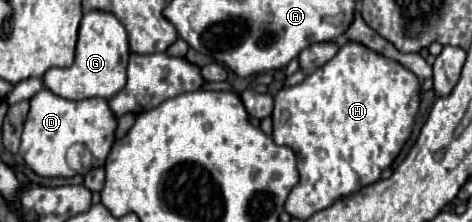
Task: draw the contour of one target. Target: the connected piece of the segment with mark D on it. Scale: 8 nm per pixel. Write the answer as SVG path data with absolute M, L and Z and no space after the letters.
M43 89L31 99L31 109L21 135L19 153L23 161L41 177L73 177L75 171L67 167L67 161L65 161L67 149L75 143L85 145L93 155L89 169L101 167L111 151L111 145L115 139L115 125L117 125L115 115L109 109L105 99L69 101L53 95L49 89Z

